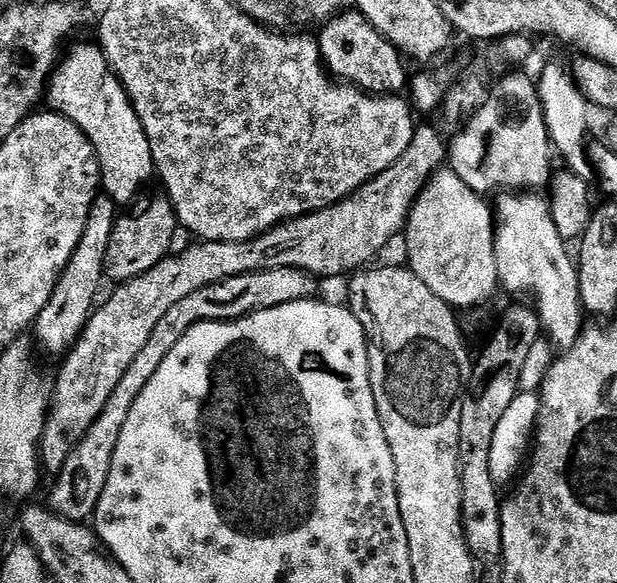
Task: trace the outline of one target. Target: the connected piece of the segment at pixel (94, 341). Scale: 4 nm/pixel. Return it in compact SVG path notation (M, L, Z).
M422 124L416 125L415 138L411 141L411 146L408 150L403 153L401 157L395 161L395 163L389 168L385 168L385 172L381 172L376 178L371 178L361 188L357 188L352 194L343 198L339 202L334 202L332 206L327 206L324 210L314 210L311 214L303 214L299 218L289 218L286 222L281 222L279 225L274 226L272 230L266 230L263 234L256 235L255 238L250 238L244 242L205 242L202 240L192 241L192 246L187 246L179 255L170 254L163 258L157 264L153 266L148 272L143 273L141 276L134 277L133 280L120 283L116 288L115 292L101 305L98 305L91 315L90 320L86 324L86 328L83 329L79 335L78 340L66 353L66 356L56 378L55 378L55 394L50 395L49 398L49 409L46 412L46 418L43 421L42 433L38 436L38 453L41 455L42 461L45 463L52 462L52 467L58 468L60 464L65 460L65 456L75 446L76 442L79 441L79 435L85 433L88 427L91 426L93 420L101 414L101 408L105 406L107 400L113 388L117 386L117 380L121 380L121 376L125 374L125 370L129 368L129 364L135 359L135 355L140 352L142 346L144 346L149 334L153 332L155 326L157 326L159 320L167 314L167 310L177 304L178 300L181 300L185 296L189 296L192 292L197 292L201 288L205 288L209 284L217 284L221 280L229 280L233 276L241 276L242 274L248 274L249 272L257 272L258 270L272 270L273 268L297 268L303 270L305 273L314 276L316 279L322 280L322 278L335 278L338 274L346 275L348 272L358 271L360 268L366 267L367 262L370 258L375 258L391 241L394 240L395 234L402 235L404 233L407 217L411 214L411 205L415 202L415 198L423 190L423 187L427 183L427 179L435 173L436 170L440 169L444 165L447 156L448 143L443 142L443 138L434 130L431 126L422 126Z

